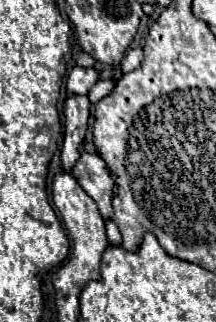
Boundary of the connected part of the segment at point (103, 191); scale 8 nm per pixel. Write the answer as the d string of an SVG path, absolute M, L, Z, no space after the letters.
M82 153L78 159L78 167L74 165L72 175L80 183L80 187L94 199L100 215L104 221L112 217L112 189L114 189L114 177L106 169L106 163L96 153Z

